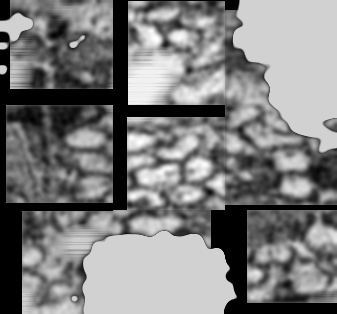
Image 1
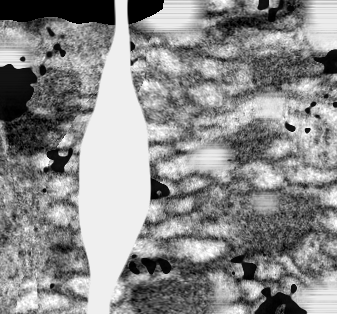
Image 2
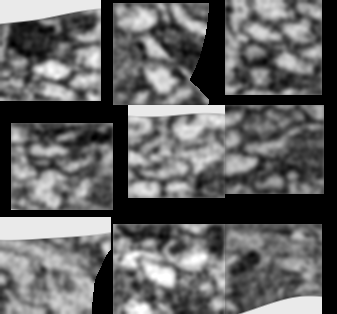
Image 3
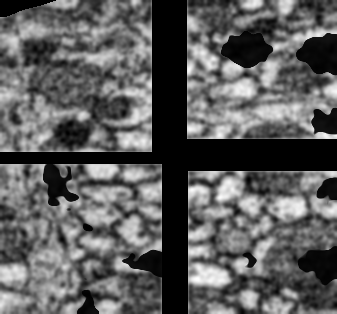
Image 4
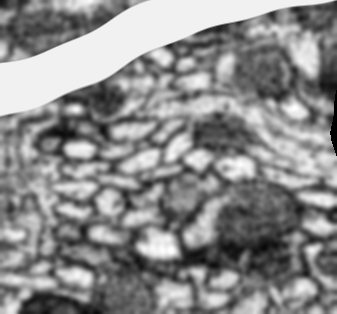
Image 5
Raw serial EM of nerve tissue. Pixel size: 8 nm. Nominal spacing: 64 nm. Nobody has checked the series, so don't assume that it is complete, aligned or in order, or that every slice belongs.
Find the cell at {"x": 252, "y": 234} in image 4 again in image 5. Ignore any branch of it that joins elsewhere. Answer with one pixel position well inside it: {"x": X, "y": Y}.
{"x": 184, "y": 196}

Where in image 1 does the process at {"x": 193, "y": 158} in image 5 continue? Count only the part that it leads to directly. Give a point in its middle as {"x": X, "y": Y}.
{"x": 221, "y": 183}

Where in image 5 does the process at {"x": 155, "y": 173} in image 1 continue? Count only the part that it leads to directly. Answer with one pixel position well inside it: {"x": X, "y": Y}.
{"x": 145, "y": 160}

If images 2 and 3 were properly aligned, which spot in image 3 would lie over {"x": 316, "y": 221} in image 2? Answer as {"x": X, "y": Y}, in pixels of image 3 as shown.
{"x": 131, "y": 75}

